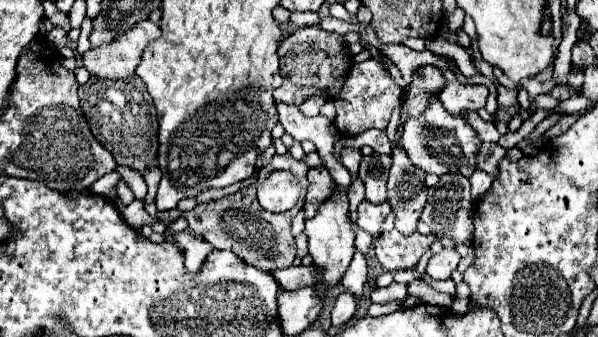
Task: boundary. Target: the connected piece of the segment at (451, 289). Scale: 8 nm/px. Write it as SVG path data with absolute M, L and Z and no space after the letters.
M422 274L420 278L422 278L426 284L430 284L434 290L444 292L444 294L450 294L452 298L456 296L456 284L454 284L452 278L448 278L448 280L432 280L428 274Z

